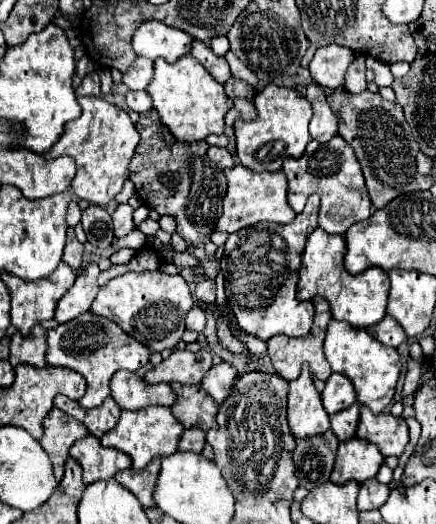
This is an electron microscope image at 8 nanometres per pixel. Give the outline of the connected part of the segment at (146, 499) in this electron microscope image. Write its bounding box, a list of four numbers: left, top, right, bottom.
[115,457,161,507]

